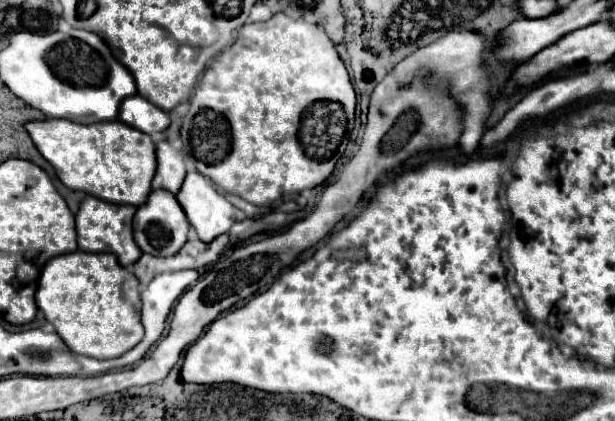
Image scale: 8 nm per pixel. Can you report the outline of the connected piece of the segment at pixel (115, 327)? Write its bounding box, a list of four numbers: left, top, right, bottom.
[36,250,144,358]

